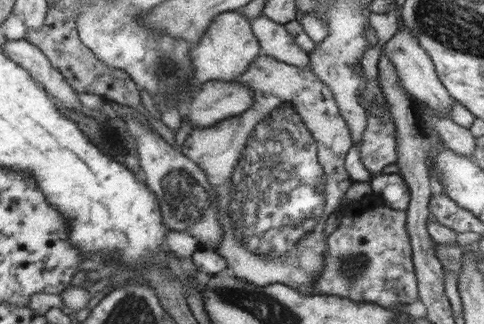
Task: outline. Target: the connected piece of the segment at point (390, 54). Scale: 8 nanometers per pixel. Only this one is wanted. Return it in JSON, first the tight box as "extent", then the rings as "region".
{"extent":[382,25,452,117],"region":[[[401,25],[396,28],[395,34],[383,45],[382,54],[393,65],[400,86],[413,98],[425,103],[430,109],[435,109],[440,116],[449,117],[448,112],[452,105],[452,98],[449,96],[446,88],[439,82],[431,59],[417,44],[412,32],[405,25]]]}

